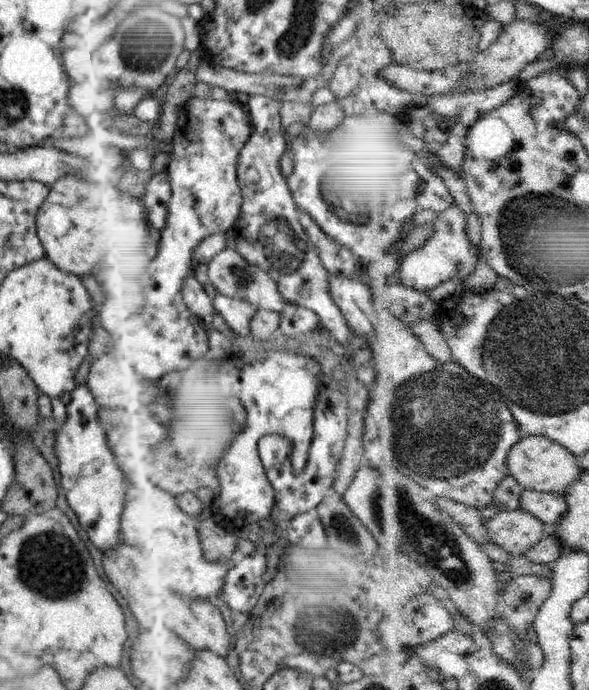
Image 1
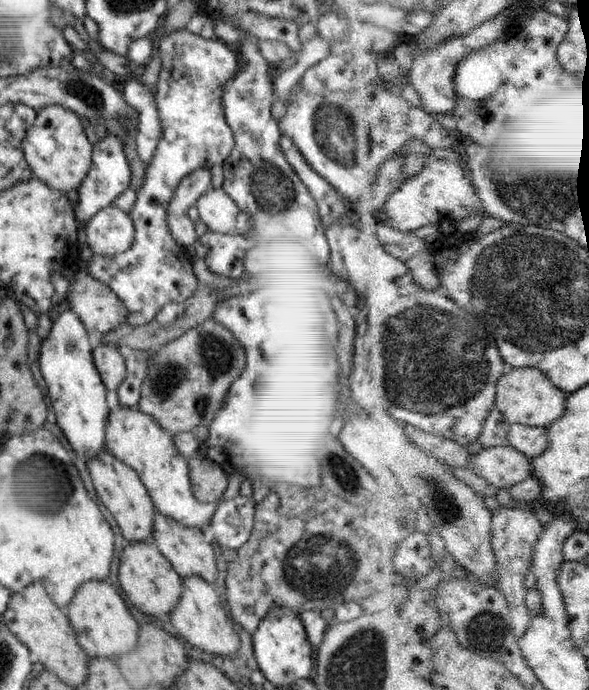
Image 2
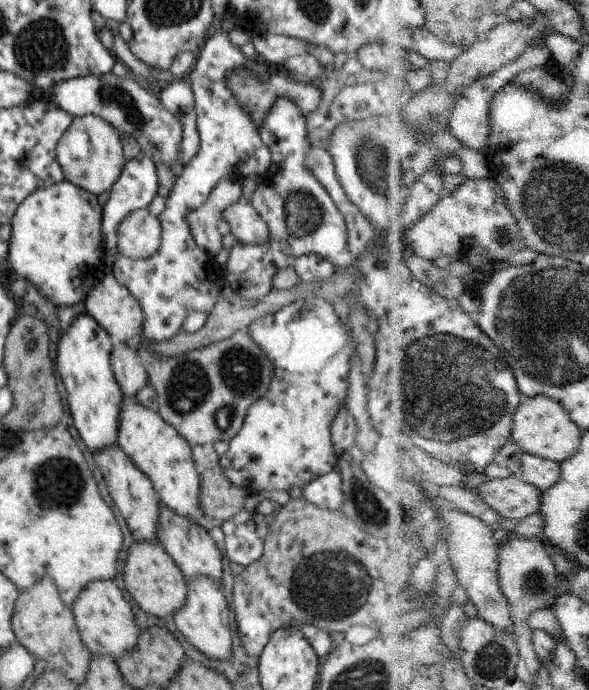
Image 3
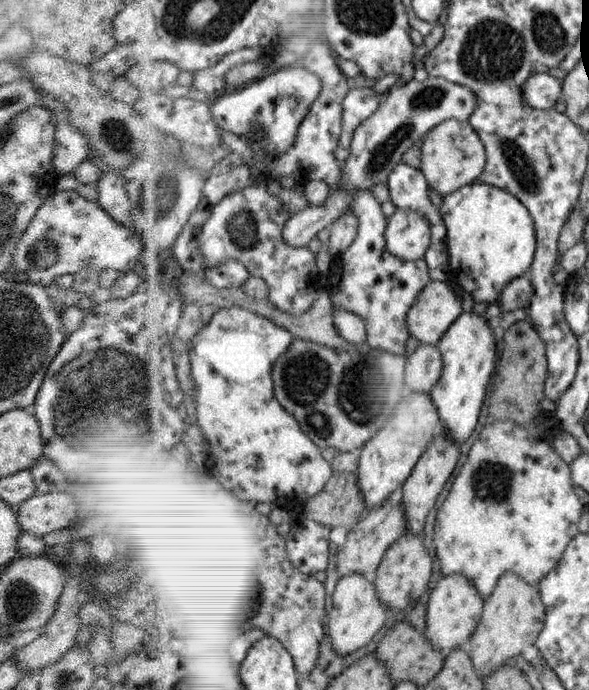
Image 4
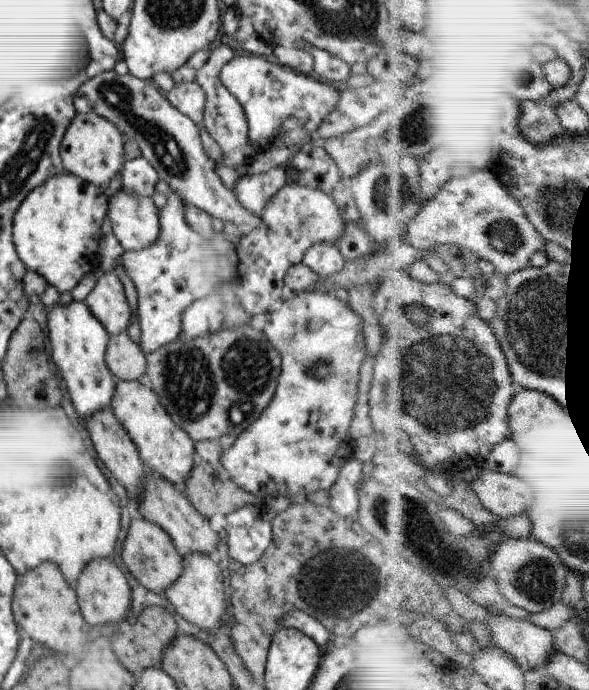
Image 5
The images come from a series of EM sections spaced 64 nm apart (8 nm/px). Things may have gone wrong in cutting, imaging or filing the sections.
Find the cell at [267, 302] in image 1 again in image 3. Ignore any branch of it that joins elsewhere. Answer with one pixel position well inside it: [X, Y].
[244, 222]

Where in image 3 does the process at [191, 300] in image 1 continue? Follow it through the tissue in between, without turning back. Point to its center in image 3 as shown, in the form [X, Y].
[203, 222]

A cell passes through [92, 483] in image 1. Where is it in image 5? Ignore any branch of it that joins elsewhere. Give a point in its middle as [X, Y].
[78, 340]

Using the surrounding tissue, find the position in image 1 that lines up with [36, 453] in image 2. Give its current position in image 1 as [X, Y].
[47, 528]

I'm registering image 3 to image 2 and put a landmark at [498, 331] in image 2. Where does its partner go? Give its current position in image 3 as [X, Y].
[519, 363]

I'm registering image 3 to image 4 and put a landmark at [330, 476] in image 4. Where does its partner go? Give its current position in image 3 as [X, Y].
[222, 467]

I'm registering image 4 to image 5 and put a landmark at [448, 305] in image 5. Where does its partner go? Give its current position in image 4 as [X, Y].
[99, 320]

